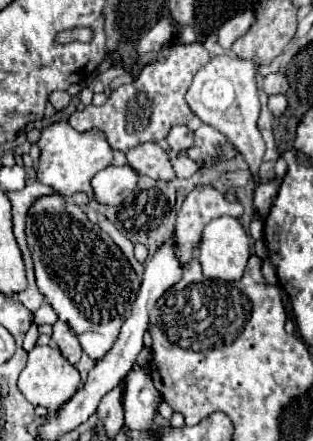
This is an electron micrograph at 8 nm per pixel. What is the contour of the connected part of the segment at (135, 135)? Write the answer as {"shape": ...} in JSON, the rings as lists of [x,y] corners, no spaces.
{"shape":[[[175,43],[171,45],[171,55],[165,63],[149,63],[131,85],[121,85],[119,89],[115,89],[103,107],[87,105],[83,111],[75,111],[69,117],[69,125],[79,133],[91,129],[103,131],[111,149],[123,153],[141,143],[161,141],[173,125],[185,125],[193,119],[193,111],[185,105],[185,93],[191,85],[193,73],[197,73],[197,69],[205,65],[205,61],[209,61],[209,53],[201,43]]]}

